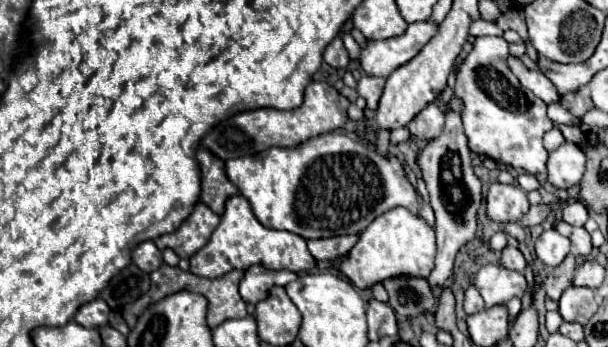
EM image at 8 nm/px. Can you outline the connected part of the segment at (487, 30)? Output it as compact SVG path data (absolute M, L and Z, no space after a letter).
M476 19L470 25L470 35L472 37L482 37L482 35L502 35L502 29L496 27L496 23L484 21L484 19Z

